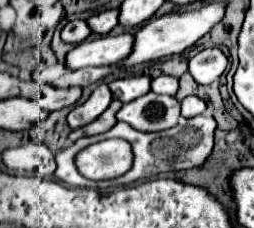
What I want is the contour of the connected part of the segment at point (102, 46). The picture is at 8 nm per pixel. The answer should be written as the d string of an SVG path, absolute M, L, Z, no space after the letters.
M123 32L119 36L101 36L89 42L77 44L65 58L69 70L79 70L85 66L117 64L127 58L133 48L133 34Z

